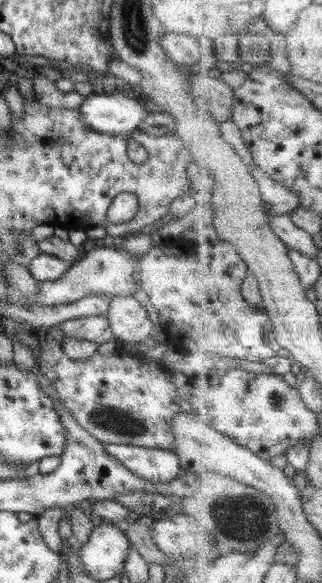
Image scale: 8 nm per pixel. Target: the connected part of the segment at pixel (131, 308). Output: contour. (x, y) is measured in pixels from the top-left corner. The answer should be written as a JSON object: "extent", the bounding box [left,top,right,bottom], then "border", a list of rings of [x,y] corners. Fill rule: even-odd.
{"extent":[104,295,153,343],"border":[[[132,295],[111,297],[104,315],[110,332],[122,343],[144,341],[153,329],[146,309]]]}

